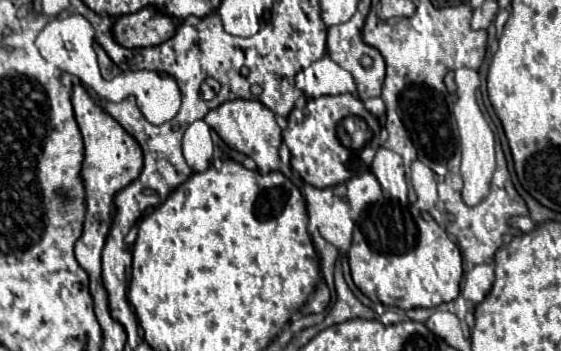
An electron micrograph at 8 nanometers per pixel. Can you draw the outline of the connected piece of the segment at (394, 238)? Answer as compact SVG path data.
M390 198L368 206L356 222L348 262L352 270L352 280L360 288L360 292L372 302L380 302L384 306L396 306L402 310L436 308L442 302L452 302L460 294L462 254L448 236L448 232L442 226L438 226L428 212L416 210L414 214L410 204L400 204Z

